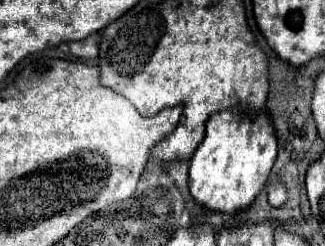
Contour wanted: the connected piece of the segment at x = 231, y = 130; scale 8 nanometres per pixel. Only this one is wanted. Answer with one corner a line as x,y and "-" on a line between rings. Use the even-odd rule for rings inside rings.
237,109
215,113
207,121
205,139
199,143
189,165
189,191
199,207
231,215
249,209
257,195
265,189
269,171
275,163
277,139
267,113
259,113
255,121
239,115

